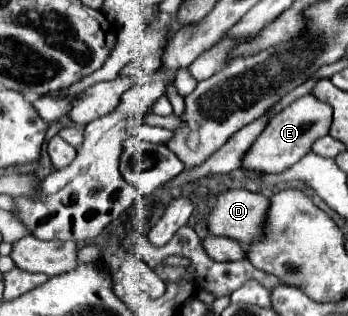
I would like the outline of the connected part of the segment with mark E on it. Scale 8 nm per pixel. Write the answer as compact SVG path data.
M304 95L292 101L288 107L284 107L270 119L268 127L252 143L250 151L242 157L242 169L258 173L282 173L310 151L314 139L328 135L330 123L332 123L332 109L326 103L320 103L314 95Z

